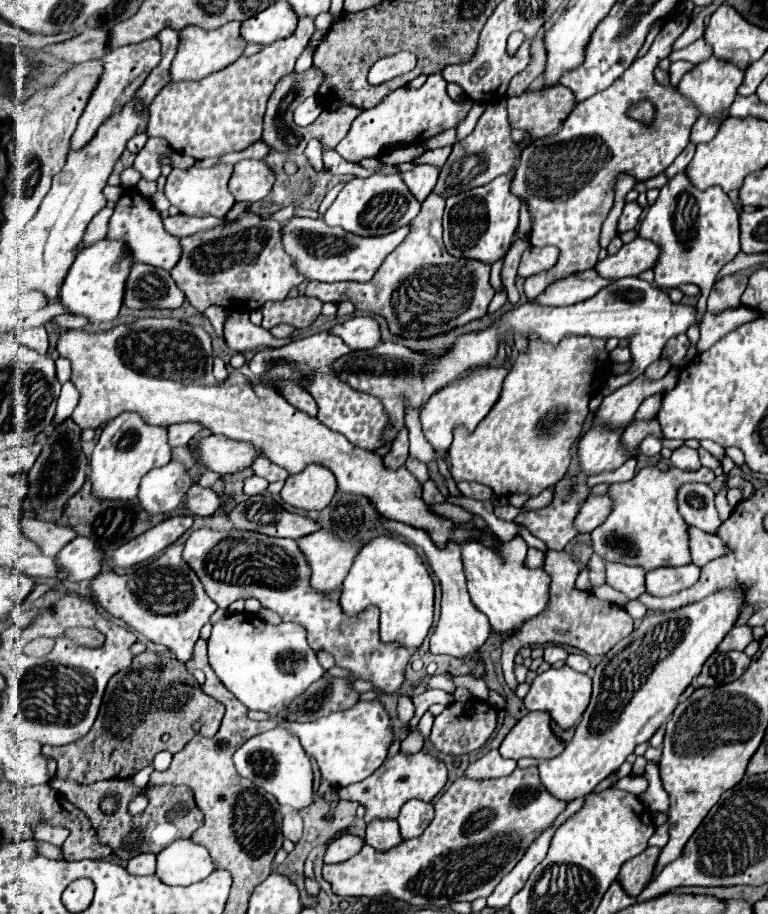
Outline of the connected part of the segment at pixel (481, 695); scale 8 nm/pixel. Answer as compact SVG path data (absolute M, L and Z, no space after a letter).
M469 674L451 676L451 680L453 680L453 682L457 680L459 686L467 686L469 692L473 694L473 698L477 698L477 700L485 700L485 702L487 702L487 692L489 692L489 688L483 684L483 680L475 678L475 676L469 676Z

